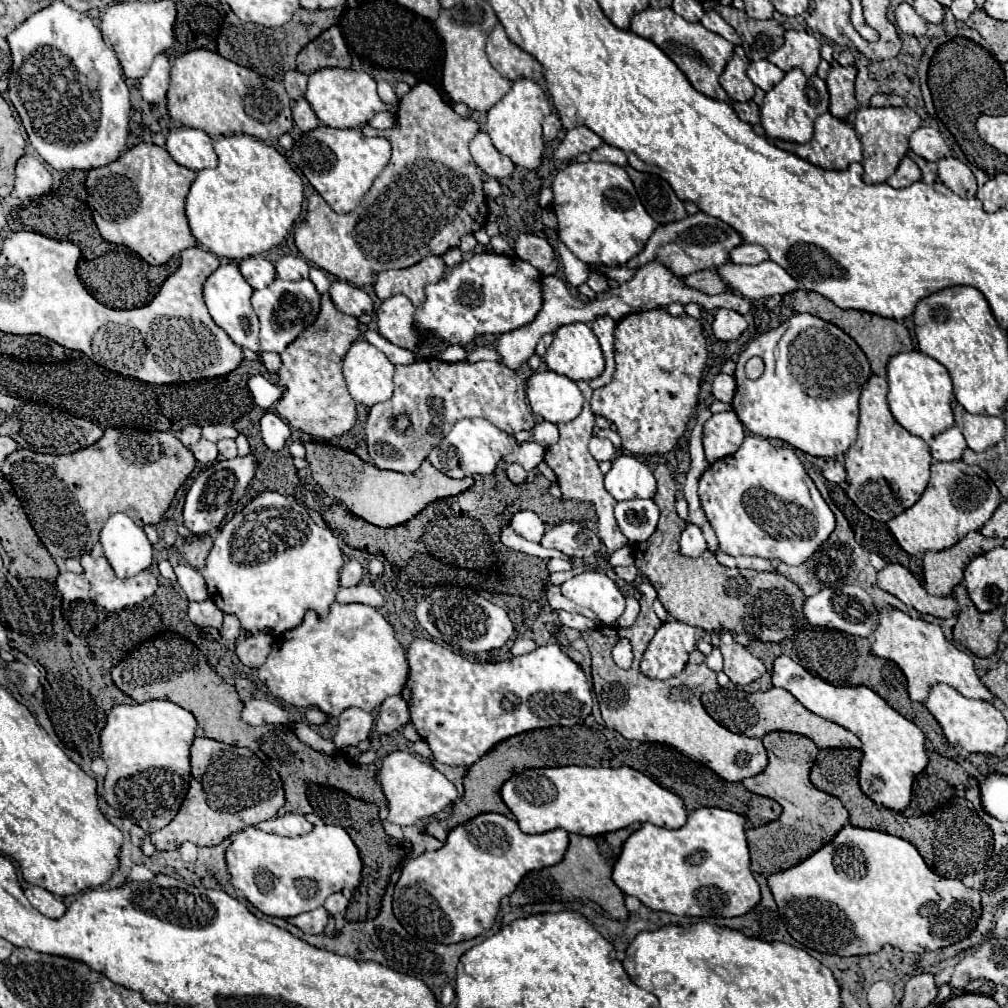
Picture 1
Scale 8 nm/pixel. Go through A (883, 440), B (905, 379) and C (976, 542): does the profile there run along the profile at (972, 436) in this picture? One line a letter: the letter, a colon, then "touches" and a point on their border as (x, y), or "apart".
A: apart
B: touches (952, 411)
C: apart

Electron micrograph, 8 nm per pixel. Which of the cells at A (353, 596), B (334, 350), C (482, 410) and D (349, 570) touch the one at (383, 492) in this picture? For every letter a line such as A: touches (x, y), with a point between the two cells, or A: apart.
A: apart
B: touches (319, 440)
C: touches (397, 471)
D: apart

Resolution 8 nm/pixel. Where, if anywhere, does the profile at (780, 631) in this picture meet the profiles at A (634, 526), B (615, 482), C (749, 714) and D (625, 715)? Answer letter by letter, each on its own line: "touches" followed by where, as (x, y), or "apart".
A: touches (656, 525)
B: touches (655, 482)
C: apart
D: touches (652, 586)

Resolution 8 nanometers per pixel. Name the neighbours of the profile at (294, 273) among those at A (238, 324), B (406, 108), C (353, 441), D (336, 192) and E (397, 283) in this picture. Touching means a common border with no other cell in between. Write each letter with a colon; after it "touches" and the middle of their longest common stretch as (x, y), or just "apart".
A: apart
B: touches (304, 258)
C: apart
D: apart
E: apart

